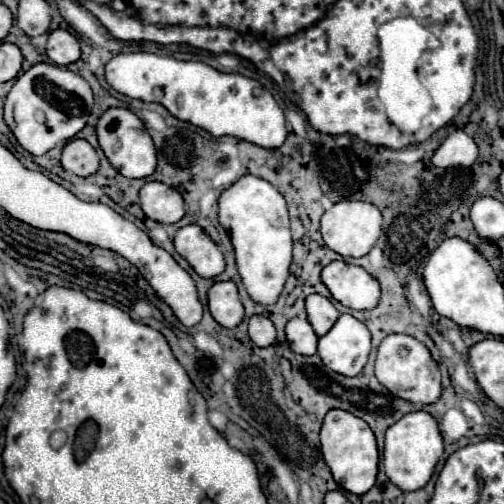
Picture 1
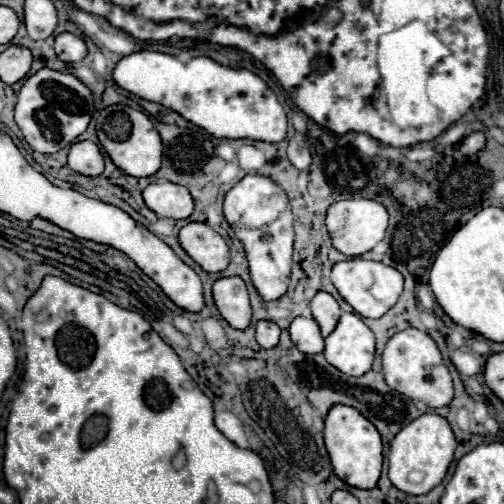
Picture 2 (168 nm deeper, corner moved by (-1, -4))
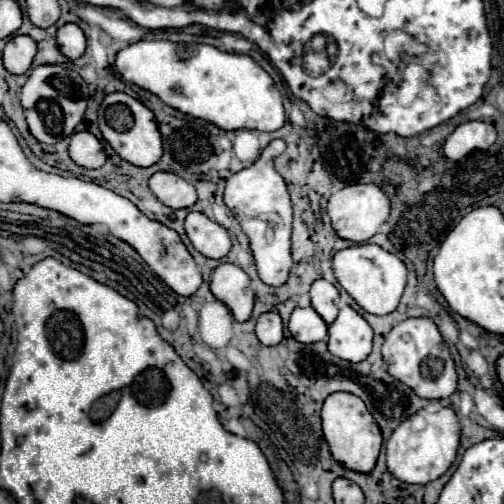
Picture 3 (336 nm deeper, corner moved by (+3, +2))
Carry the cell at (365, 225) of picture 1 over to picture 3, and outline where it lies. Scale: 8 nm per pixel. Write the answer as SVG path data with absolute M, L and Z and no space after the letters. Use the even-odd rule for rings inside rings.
M352 184L352 186L346 186L346 188L332 194L326 210L328 210L328 216L332 220L332 228L336 230L336 234L340 238L350 240L354 244L364 244L388 220L390 200L376 184Z

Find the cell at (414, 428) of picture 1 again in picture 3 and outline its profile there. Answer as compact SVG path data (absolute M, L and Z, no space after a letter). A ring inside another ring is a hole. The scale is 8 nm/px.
M450 408L438 412L418 410L418 414L404 420L386 442L386 464L394 478L406 484L428 484L440 478L456 460L460 444L460 424Z

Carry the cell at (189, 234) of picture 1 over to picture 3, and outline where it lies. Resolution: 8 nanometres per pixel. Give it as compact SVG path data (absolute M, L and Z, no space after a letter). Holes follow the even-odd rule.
M190 212L186 216L184 230L186 230L192 246L206 258L220 260L232 248L228 232L220 224L206 218L202 212Z

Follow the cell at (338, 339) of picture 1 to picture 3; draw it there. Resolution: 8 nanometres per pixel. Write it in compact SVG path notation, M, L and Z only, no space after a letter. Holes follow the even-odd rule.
M342 306L334 324L328 326L328 352L348 362L362 362L372 352L372 328L350 306Z

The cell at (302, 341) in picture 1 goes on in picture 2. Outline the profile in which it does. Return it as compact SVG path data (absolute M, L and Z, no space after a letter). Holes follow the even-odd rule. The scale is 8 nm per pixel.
M294 318L294 322L290 324L290 338L304 354L318 354L324 350L324 338L314 318Z

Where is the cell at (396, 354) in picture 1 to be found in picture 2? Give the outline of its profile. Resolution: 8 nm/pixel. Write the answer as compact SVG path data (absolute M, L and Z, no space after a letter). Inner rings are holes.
M406 328L388 340L382 352L382 370L384 370L386 384L390 388L402 392L412 400L420 400L430 408L448 406L454 398L452 376L442 360L440 348L436 346L434 338L428 332L422 332L418 328Z

